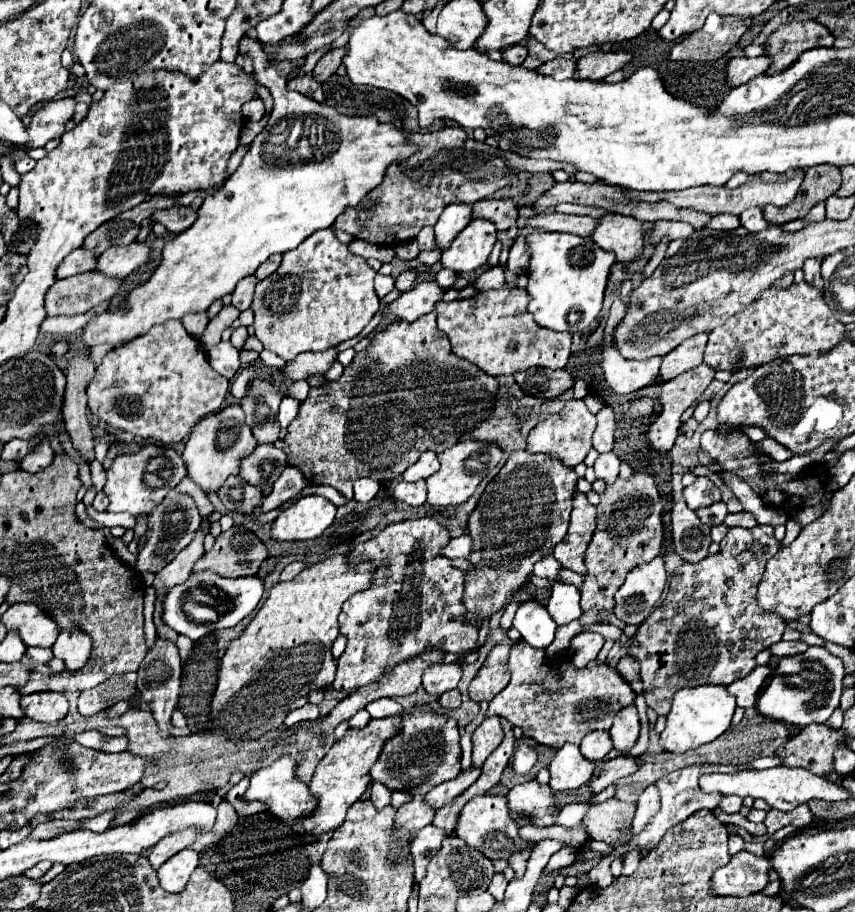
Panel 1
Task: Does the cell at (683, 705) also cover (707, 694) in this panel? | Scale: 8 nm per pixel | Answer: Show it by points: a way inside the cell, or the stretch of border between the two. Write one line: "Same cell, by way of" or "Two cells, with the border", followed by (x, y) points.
Same cell, by way of (693, 700)

